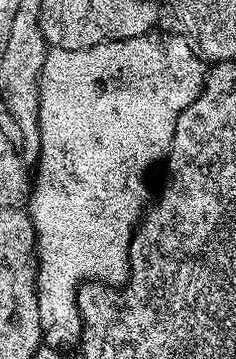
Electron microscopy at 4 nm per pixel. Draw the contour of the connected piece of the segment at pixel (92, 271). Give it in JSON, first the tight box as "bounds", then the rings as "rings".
{"bounds":[25,35,205,334],"rings":[[[182,35],[171,37],[164,45],[147,45],[148,38],[121,38],[119,41],[105,41],[99,45],[83,50],[63,50],[52,48],[45,59],[45,67],[41,67],[39,80],[39,130],[41,131],[41,151],[39,163],[31,183],[31,192],[25,202],[27,214],[35,228],[35,251],[39,255],[39,274],[37,275],[37,303],[41,311],[41,323],[44,330],[64,329],[67,333],[78,334],[81,329],[79,308],[75,300],[79,294],[79,286],[98,281],[100,285],[112,287],[122,286],[131,272],[131,240],[135,227],[143,220],[143,214],[149,204],[147,197],[147,172],[154,167],[155,157],[162,158],[171,150],[171,140],[177,127],[177,119],[193,99],[203,89],[205,62],[196,53]]]}

